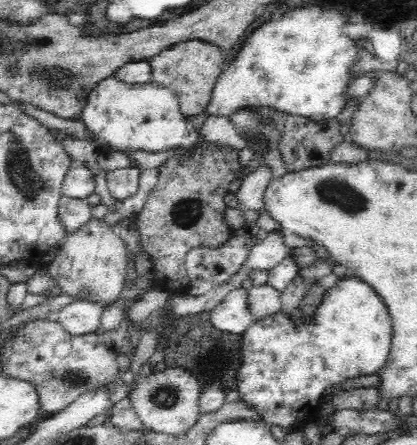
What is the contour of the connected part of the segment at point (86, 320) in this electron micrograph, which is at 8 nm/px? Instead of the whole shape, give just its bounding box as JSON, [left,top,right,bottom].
[54,299,102,336]

